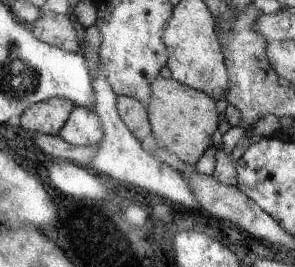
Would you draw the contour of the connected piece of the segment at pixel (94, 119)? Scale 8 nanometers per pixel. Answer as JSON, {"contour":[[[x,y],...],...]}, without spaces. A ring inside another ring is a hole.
{"contour":[[[75,106],[71,117],[58,134],[64,141],[72,145],[93,146],[100,143],[104,135],[100,118],[92,108]]]}

